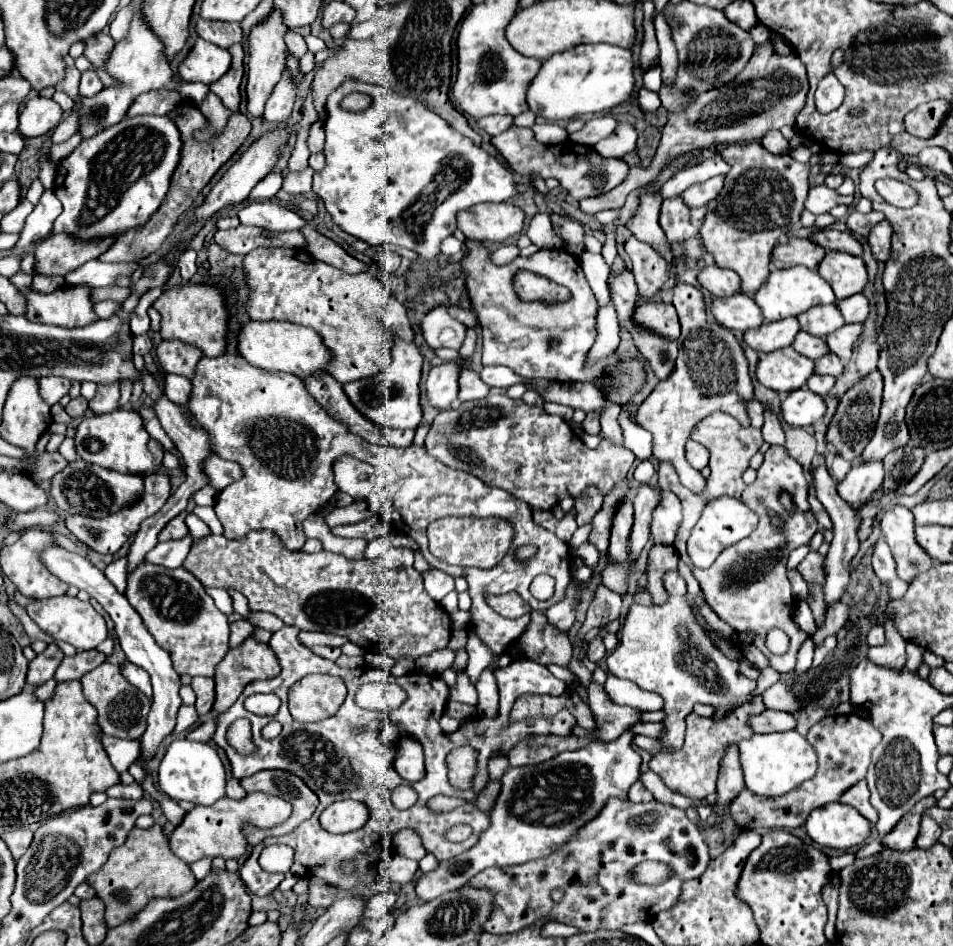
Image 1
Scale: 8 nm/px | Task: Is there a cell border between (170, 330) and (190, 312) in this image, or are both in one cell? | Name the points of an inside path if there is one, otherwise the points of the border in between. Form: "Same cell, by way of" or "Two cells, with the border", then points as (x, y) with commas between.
Same cell, by way of (175, 316)

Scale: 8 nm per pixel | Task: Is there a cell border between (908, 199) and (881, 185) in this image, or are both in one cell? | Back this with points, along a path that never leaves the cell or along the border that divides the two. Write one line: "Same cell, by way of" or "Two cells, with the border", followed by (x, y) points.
Same cell, by way of (895, 196)

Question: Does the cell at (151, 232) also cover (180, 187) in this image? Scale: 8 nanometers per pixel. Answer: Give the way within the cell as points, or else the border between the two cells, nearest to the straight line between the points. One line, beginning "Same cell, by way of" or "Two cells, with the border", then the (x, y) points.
Same cell, by way of (164, 209)

